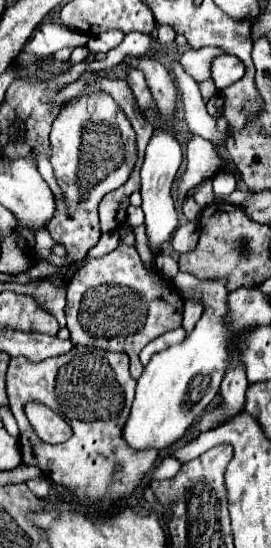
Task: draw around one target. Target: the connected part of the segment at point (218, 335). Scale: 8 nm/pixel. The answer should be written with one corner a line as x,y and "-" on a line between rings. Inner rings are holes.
179,272
175,276
175,284
197,294
205,304
205,312
187,340
155,354
137,380
137,394
131,406
131,414
123,426
123,440
133,450
165,450
181,440
183,434
211,404
225,374
231,332
223,324
223,316
227,312
227,290
223,280
203,282
187,272

